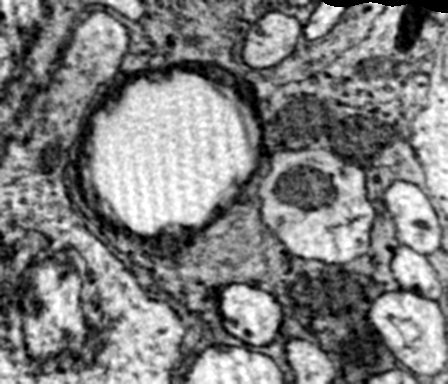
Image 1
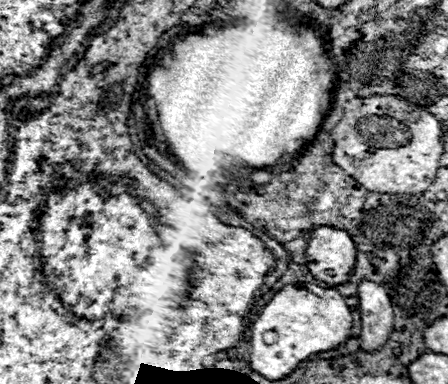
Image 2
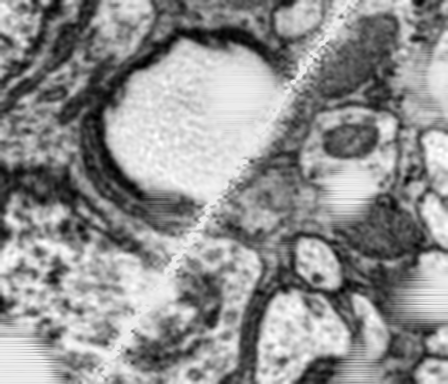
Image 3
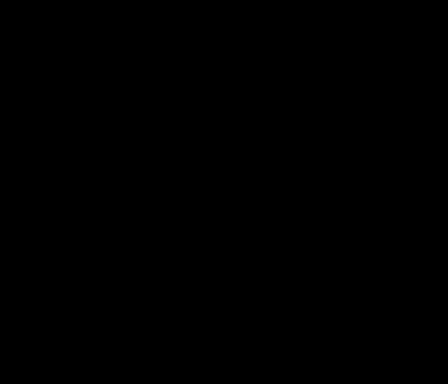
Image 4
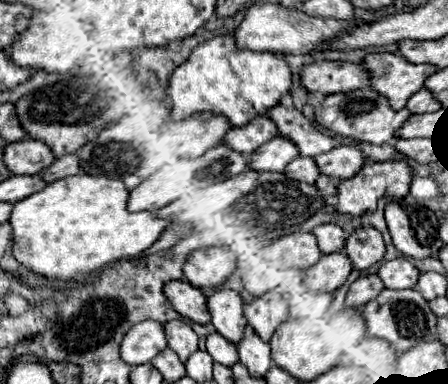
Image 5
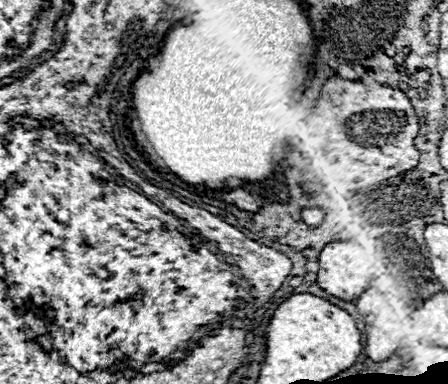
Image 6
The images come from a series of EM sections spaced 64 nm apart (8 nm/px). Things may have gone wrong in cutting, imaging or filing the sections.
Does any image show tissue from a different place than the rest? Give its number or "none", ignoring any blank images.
5

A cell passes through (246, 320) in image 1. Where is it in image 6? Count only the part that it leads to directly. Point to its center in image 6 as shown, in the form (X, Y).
(342, 272)

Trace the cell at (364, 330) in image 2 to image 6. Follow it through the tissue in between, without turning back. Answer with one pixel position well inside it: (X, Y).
(384, 337)

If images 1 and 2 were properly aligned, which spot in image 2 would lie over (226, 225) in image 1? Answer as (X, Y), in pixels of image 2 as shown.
(300, 164)

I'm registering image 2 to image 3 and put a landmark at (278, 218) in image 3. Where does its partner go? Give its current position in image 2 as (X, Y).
(307, 214)

